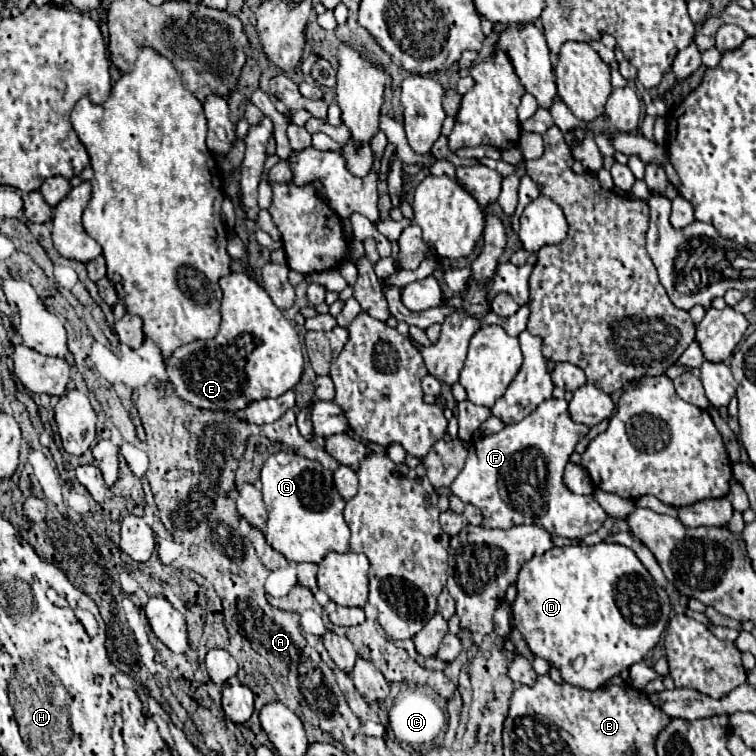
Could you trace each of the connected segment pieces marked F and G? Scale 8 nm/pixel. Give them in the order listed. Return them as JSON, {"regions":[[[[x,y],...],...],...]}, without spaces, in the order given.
{"regions":[[[[550,398],[524,420],[508,424],[496,434],[478,438],[470,446],[466,464],[450,490],[464,504],[474,504],[482,512],[484,528],[540,524],[556,536],[584,538],[602,526],[606,512],[592,496],[570,492],[562,476],[570,454],[588,430],[586,424],[572,420],[566,400]]],[[[276,452],[262,466],[262,494],[268,508],[264,534],[274,550],[294,562],[320,562],[328,552],[346,552],[350,530],[344,522],[344,498],[332,486],[332,476],[316,460],[294,452]]]]}

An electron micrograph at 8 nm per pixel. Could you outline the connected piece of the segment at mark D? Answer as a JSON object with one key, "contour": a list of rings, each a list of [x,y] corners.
{"contour":[[[614,542],[552,548],[542,556],[534,556],[520,570],[516,588],[518,594],[512,606],[514,624],[532,654],[556,666],[564,682],[590,692],[640,662],[660,640],[672,610],[664,588],[654,582],[638,556],[630,548]]]}

